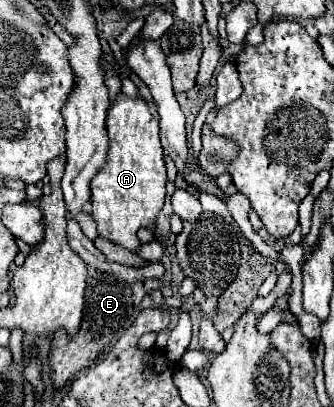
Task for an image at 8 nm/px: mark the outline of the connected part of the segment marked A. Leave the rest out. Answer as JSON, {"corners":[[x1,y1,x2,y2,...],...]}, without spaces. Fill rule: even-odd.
{"corners":[[121,94,109,108,107,132,107,164,101,168,99,176,91,180,91,214,101,238,137,252,141,248,137,230,147,228,157,234,157,214,161,212,165,200,167,170,163,146,159,144,159,114,155,104,143,100,141,96,129,98]]}

